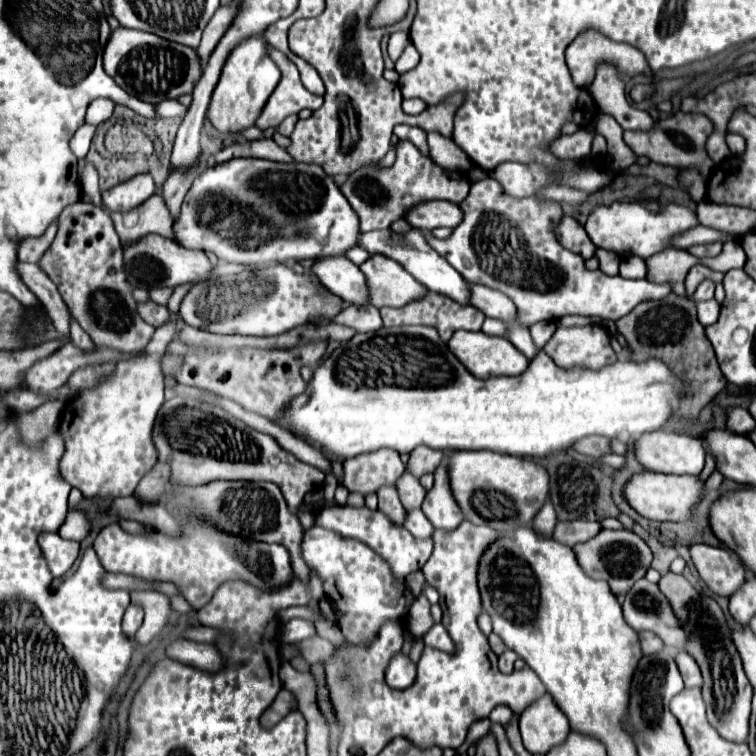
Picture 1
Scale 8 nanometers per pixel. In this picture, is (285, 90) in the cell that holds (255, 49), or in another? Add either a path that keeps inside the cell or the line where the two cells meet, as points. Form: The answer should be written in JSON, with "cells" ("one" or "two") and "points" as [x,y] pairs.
{"cells":"two","points":[[255,125],[256,120],[260,117],[272,92],[275,92],[281,78],[280,69],[268,54],[267,43]]}

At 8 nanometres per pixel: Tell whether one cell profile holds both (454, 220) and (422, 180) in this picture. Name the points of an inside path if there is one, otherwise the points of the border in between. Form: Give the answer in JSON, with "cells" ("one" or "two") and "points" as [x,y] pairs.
{"cells":"two","points":[[403,218],[404,214],[406,214],[406,212],[413,205],[419,204],[420,202],[430,200],[447,200],[459,205]]}

